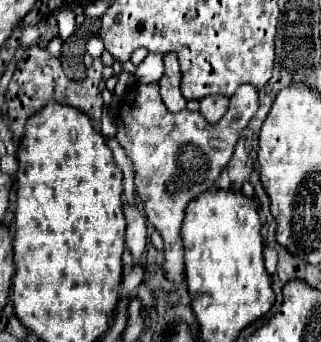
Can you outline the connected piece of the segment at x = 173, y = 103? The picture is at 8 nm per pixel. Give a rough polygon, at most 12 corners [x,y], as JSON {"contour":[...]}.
{"contour":[[176,54],[164,56],[164,76],[158,84],[170,112],[186,108],[180,92]]}

